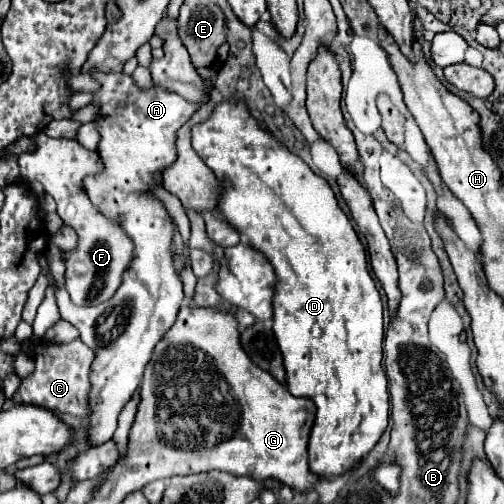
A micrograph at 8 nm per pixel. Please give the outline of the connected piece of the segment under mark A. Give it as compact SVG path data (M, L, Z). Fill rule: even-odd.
M93 68L89 74L99 82L91 104L97 106L93 124L101 136L97 154L103 162L103 170L87 176L83 186L99 212L109 220L119 222L125 234L133 240L135 250L133 262L123 272L123 282L111 300L95 308L75 306L64 287L56 289L56 300L61 318L71 322L79 330L81 340L97 352L91 376L93 388L89 394L89 400L93 400L89 432L93 444L103 444L111 440L121 408L141 384L143 368L149 362L155 344L175 322L185 298L171 252L173 222L151 188L159 186L153 176L161 174L177 160L177 130L193 116L193 112L211 100L211 94L191 104L159 84L139 88L125 72L99 72Z

